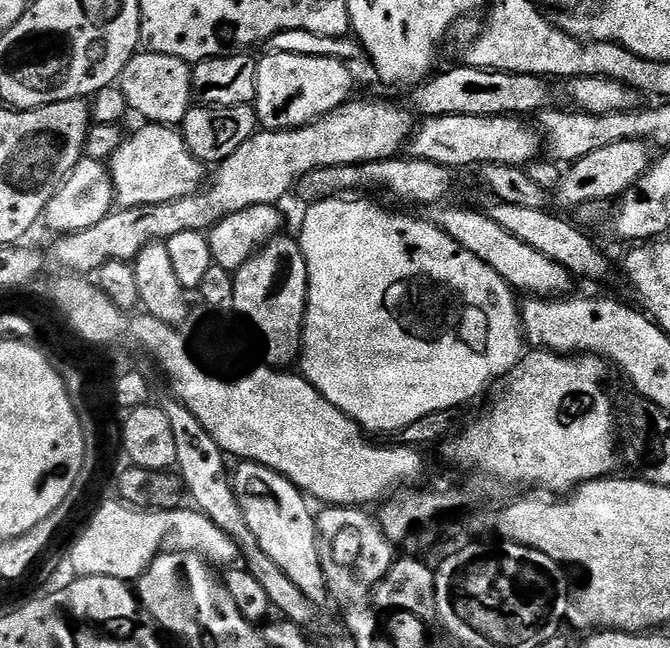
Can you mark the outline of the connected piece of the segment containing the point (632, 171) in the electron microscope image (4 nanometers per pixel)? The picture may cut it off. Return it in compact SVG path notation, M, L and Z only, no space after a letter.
M640 138L618 141L569 163L558 185L561 198L568 204L583 206L612 200L615 196L615 200L623 197L624 193L648 172L653 163L654 156L648 153L647 147L649 148L649 145Z

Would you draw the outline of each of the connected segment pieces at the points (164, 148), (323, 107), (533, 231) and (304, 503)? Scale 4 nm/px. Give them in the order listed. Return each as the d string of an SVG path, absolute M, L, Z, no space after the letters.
M148 122L143 126L145 128L125 138L112 155L110 171L116 187L116 204L120 208L140 208L144 204L170 202L201 191L206 168L188 149L183 135L167 124Z
M269 51L268 56L260 56L256 65L256 119L265 129L279 130L281 128L301 128L314 122L319 116L330 114L338 106L347 104L353 99L352 72L347 63L334 58L321 56L303 56L286 52Z
M492 202L492 205L486 208L486 213L516 238L522 239L528 246L560 263L572 273L573 277L585 276L588 280L603 278L604 271L608 268L607 254L582 229L575 228L570 221L563 220L560 216L555 216L552 210Z
M240 462L231 473L232 488L236 491L242 514L250 530L260 543L260 548L311 600L324 602L329 599L326 574L320 557L320 539L316 536L316 516L308 503L309 497L287 480L281 472L261 464Z

